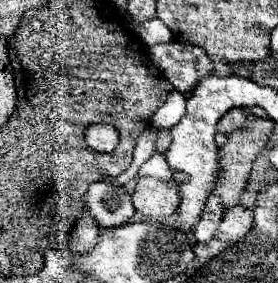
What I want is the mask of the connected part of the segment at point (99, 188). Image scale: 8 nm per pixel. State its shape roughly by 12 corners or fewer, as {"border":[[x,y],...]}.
{"border":[[96,181],[84,205],[106,229],[136,213],[128,193]]}

